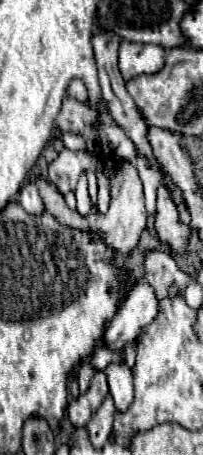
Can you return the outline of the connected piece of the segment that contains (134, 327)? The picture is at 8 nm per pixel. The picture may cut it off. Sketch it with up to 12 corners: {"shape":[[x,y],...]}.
{"shape":[[137,282],[105,330],[103,344],[123,352],[157,316],[157,298]]}

